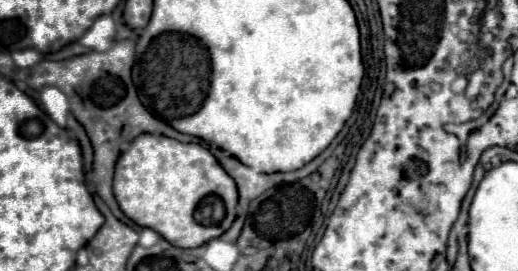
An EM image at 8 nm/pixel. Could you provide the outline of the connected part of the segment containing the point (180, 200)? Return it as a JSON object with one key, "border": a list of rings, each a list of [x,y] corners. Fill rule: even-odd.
{"border":[[[141,134],[131,142],[129,150],[117,160],[113,194],[125,216],[143,228],[153,228],[177,248],[199,248],[201,244],[219,238],[225,230],[229,230],[237,216],[237,186],[233,184],[233,178],[217,164],[217,158],[199,144],[183,144],[167,136]]]}

